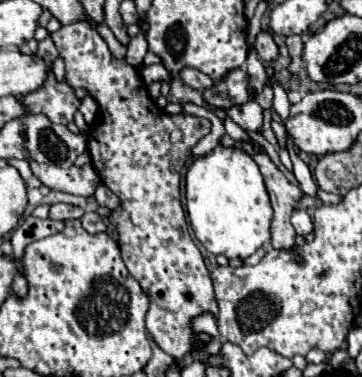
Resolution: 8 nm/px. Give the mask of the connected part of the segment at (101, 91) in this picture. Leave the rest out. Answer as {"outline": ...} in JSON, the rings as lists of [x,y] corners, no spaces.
{"outline":[[[88,22],[62,26],[50,34],[66,62],[66,80],[74,88],[86,88],[100,104],[90,126],[88,152],[100,180],[120,198],[120,208],[110,222],[118,230],[118,244],[128,272],[150,298],[146,328],[158,346],[182,360],[194,344],[208,340],[192,332],[192,318],[202,312],[218,314],[212,278],[202,254],[192,242],[186,214],[180,204],[180,170],[190,160],[190,148],[210,132],[210,122],[190,114],[168,114],[148,96],[140,72],[116,60],[106,42]]]}

